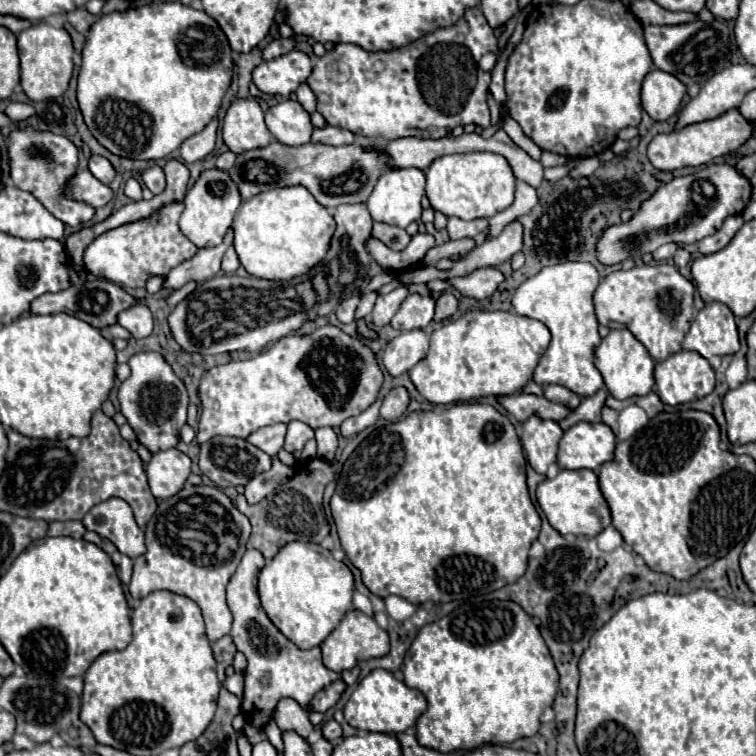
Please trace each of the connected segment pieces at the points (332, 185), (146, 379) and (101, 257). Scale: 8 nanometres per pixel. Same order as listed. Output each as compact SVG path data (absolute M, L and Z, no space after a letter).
M272 141L268 147L240 153L228 175L238 185L242 201L274 187L304 185L320 205L330 209L342 203L364 203L386 167L388 157L376 157L376 153L368 153L368 149L362 145L332 147L322 143L306 143L288 147L284 143Z
M156 351L136 353L130 357L128 365L132 375L120 385L118 391L122 415L128 419L128 425L134 429L138 441L146 445L150 453L176 447L180 439L180 427L186 423L188 393L184 383L176 377L170 363L166 363L166 359Z
M183 202L172 203L142 221L134 221L134 223L122 225L120 229L102 233L84 251L82 261L86 271L126 289L144 287L146 279L154 273L166 275L170 269L194 257L198 251L198 247L188 237L184 237L179 228L178 215L181 215L183 210Z

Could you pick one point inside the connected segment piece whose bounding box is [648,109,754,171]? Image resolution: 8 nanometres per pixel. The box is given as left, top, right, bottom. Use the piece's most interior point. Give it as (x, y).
(699, 143)

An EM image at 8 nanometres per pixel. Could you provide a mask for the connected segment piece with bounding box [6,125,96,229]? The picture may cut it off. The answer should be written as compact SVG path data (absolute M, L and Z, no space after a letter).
M26 125L10 131L6 141L8 141L10 177L18 189L32 193L56 219L74 229L84 227L94 217L96 211L92 205L66 197L66 187L70 183L68 177L74 177L78 169L78 149L68 137L50 131L38 131L32 125Z

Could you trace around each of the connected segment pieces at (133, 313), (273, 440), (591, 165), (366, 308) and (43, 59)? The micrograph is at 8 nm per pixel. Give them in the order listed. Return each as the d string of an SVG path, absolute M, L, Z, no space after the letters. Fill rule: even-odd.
M136 305L120 313L118 323L130 331L134 339L144 339L152 333L152 313L146 305Z
M284 423L270 425L270 427L262 427L262 429L254 431L254 433L250 433L246 437L246 441L256 445L258 449L262 449L264 453L276 457L278 451L282 449L282 445L284 445L284 433L286 433L286 425Z
M584 157L584 159L580 159L580 165L576 167L576 169L572 169L570 171L570 178L574 180L578 180L582 178L589 177L600 167L600 161L598 161L598 157Z
M368 293L368 295L364 295L364 297L360 299L360 305L358 305L358 309L356 309L356 319L358 319L358 321L364 319L364 317L368 317L368 315L372 313L374 301L376 301L376 293Z
M46 21L32 23L28 29L18 33L18 51L20 51L20 85L32 101L60 97L68 89L74 71L72 63L74 47L64 27L56 29Z

